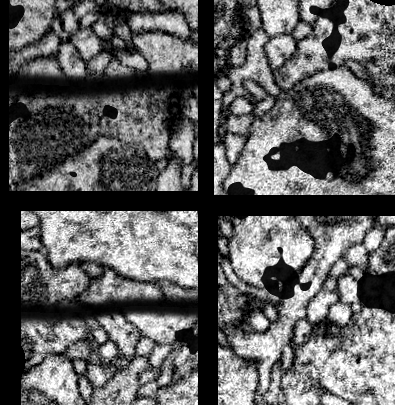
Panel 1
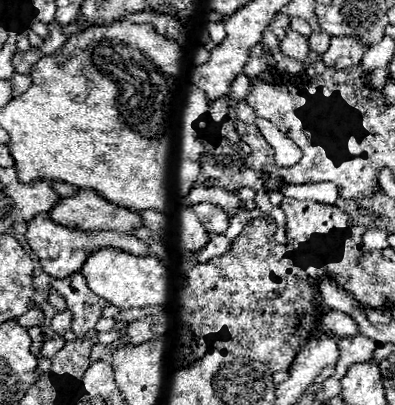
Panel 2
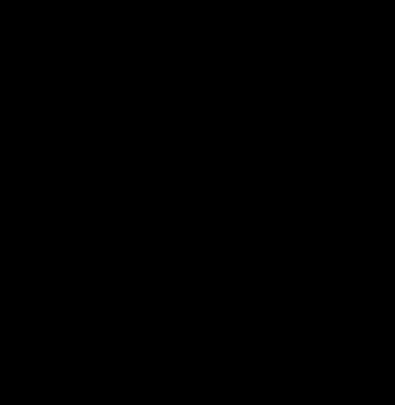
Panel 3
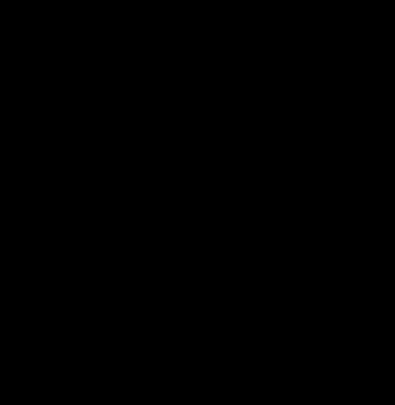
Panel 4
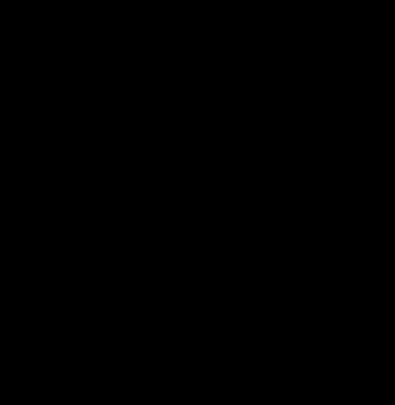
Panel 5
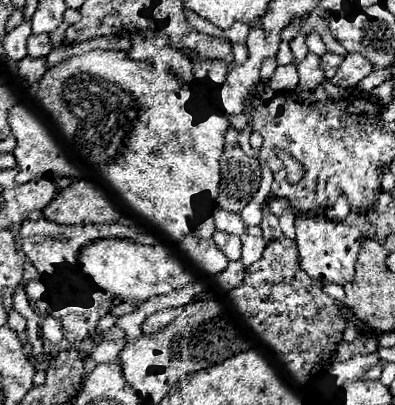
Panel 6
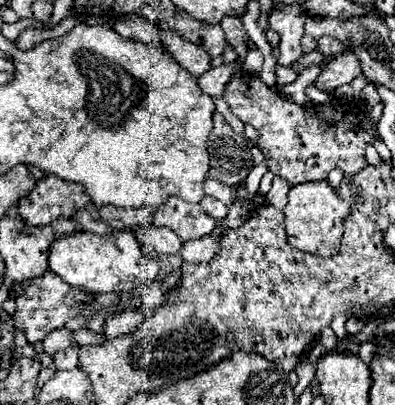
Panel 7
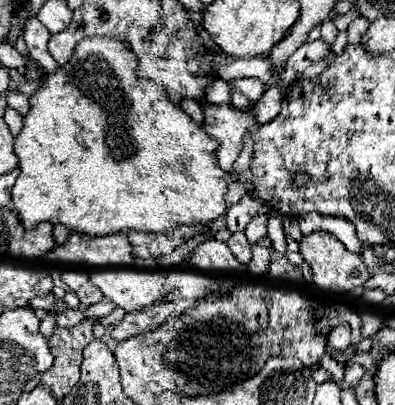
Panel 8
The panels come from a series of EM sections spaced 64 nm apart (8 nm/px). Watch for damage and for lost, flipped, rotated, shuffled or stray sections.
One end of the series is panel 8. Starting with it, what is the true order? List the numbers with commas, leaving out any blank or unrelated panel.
8, 1, 2, 6, 7

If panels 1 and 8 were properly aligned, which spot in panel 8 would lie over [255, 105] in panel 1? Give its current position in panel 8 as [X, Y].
[32, 75]

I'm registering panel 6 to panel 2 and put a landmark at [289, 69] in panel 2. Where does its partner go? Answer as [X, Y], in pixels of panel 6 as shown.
[304, 84]

